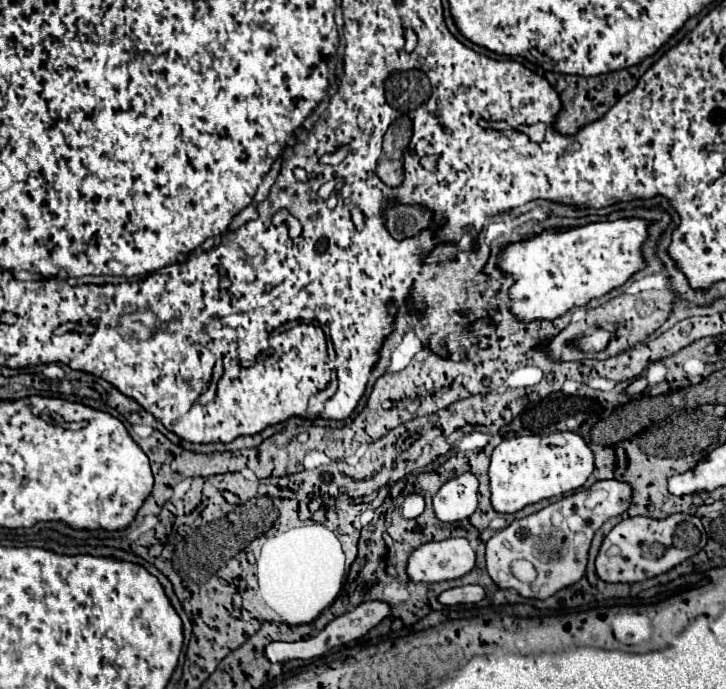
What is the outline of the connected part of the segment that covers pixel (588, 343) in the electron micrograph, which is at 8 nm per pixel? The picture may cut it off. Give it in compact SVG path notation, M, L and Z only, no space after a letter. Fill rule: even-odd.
M595 330L593 334L587 334L579 340L579 348L585 352L599 352L607 346L611 336L613 336L613 332L609 332L609 330Z

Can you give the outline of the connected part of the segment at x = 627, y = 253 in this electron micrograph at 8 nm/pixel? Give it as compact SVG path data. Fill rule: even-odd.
M619 218L569 230L547 228L521 242L505 244L497 268L505 278L513 280L507 294L509 312L519 322L555 320L567 310L587 306L591 300L623 286L647 266L641 248L649 238L649 226L651 222L645 218Z

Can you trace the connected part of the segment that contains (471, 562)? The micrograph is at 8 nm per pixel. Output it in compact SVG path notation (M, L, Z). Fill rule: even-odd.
M447 538L429 542L413 550L407 564L407 574L415 582L453 580L475 566L475 550L467 538Z

